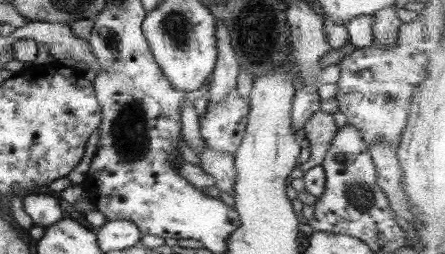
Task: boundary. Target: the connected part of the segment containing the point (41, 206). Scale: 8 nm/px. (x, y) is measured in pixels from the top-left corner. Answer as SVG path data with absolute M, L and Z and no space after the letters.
M28 192L22 198L24 212L33 220L33 224L43 228L56 224L63 219L60 200L54 193L44 194Z

